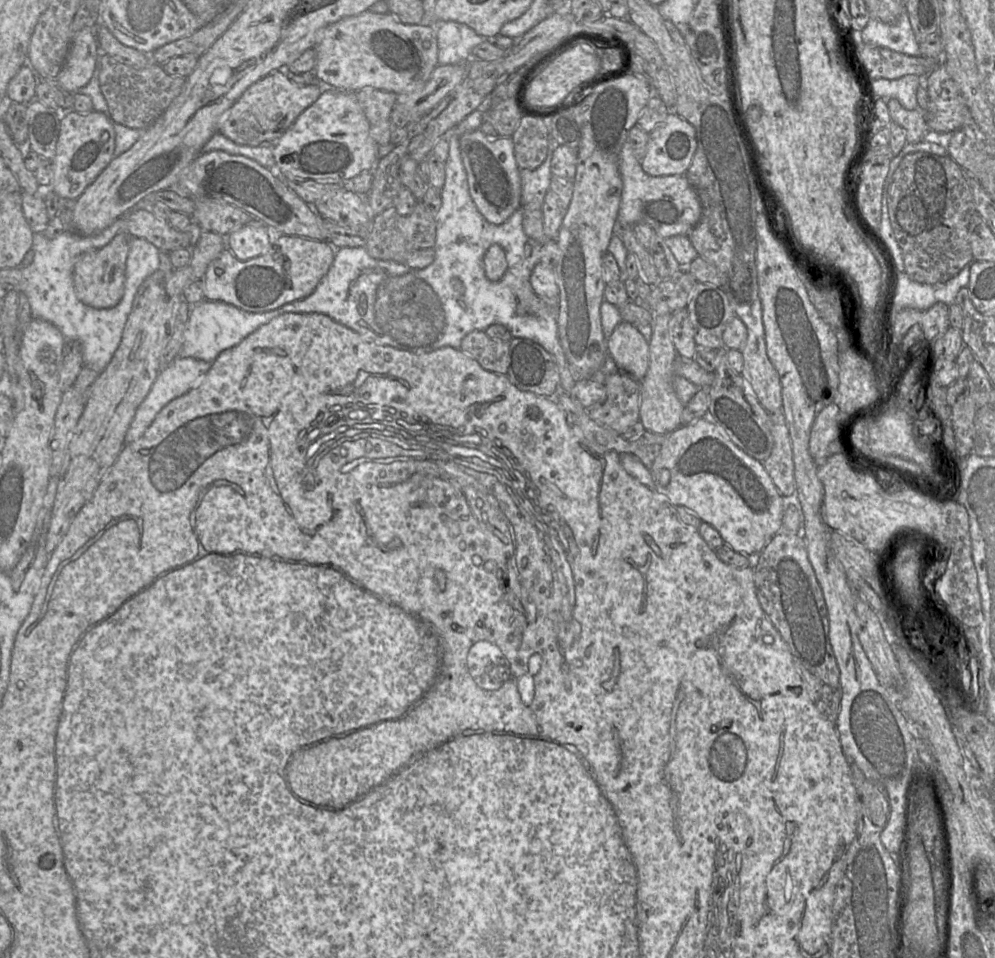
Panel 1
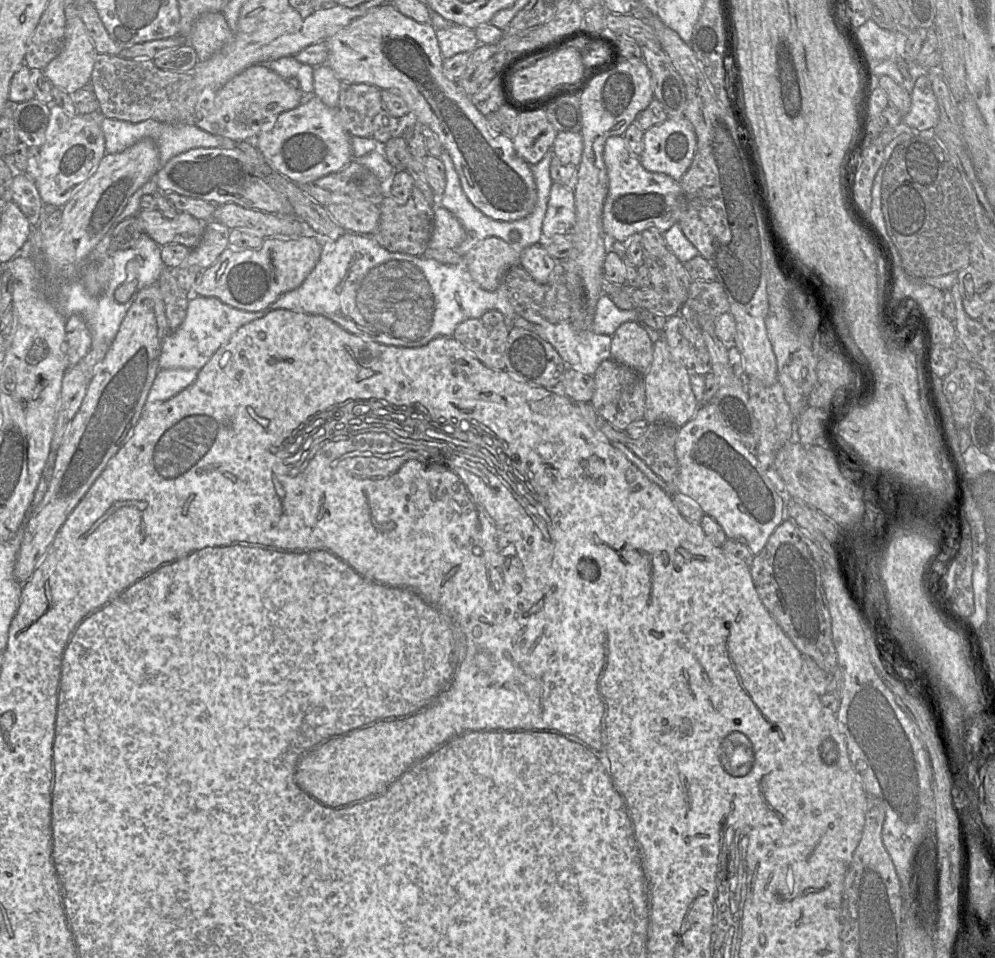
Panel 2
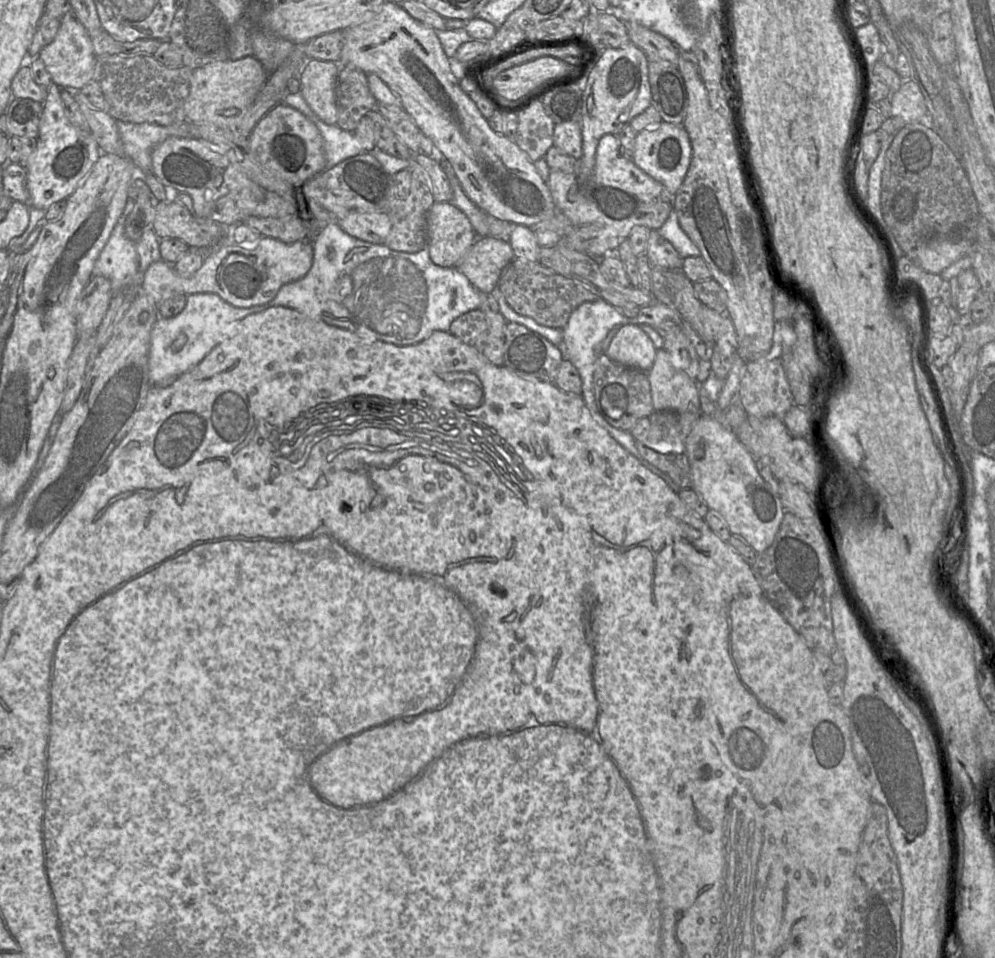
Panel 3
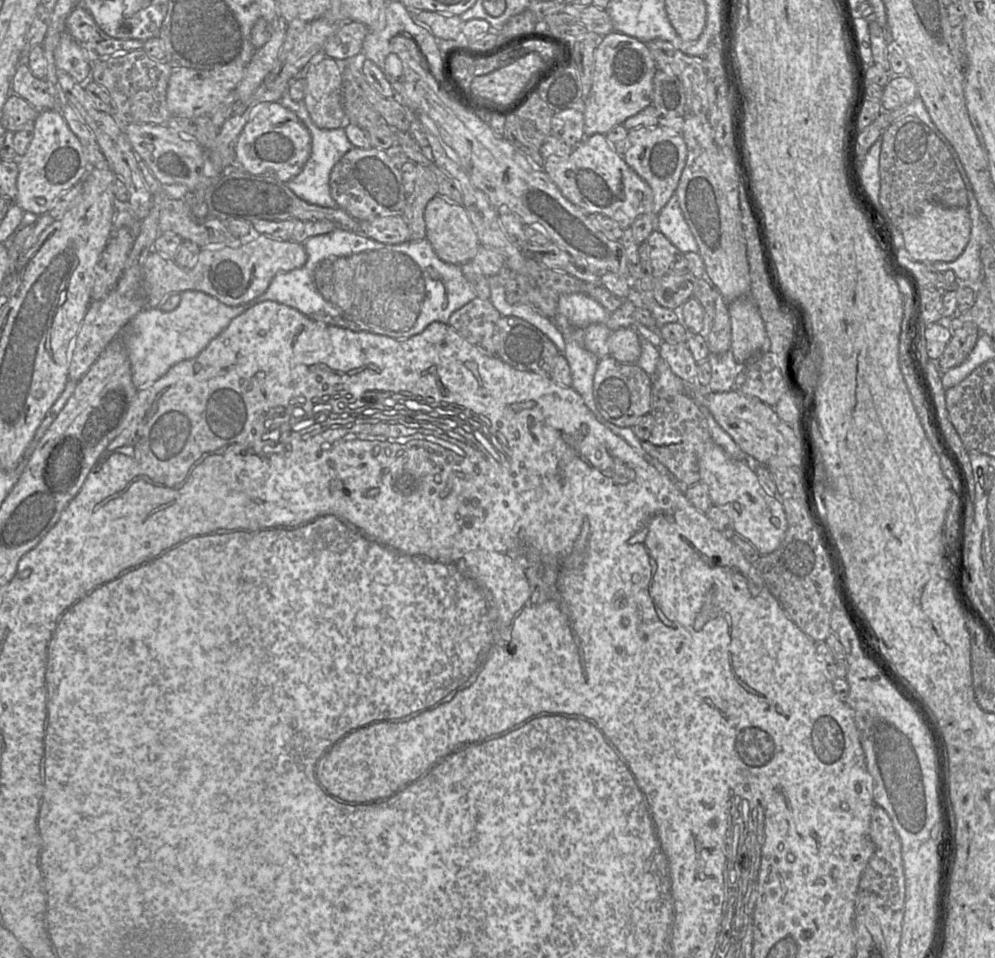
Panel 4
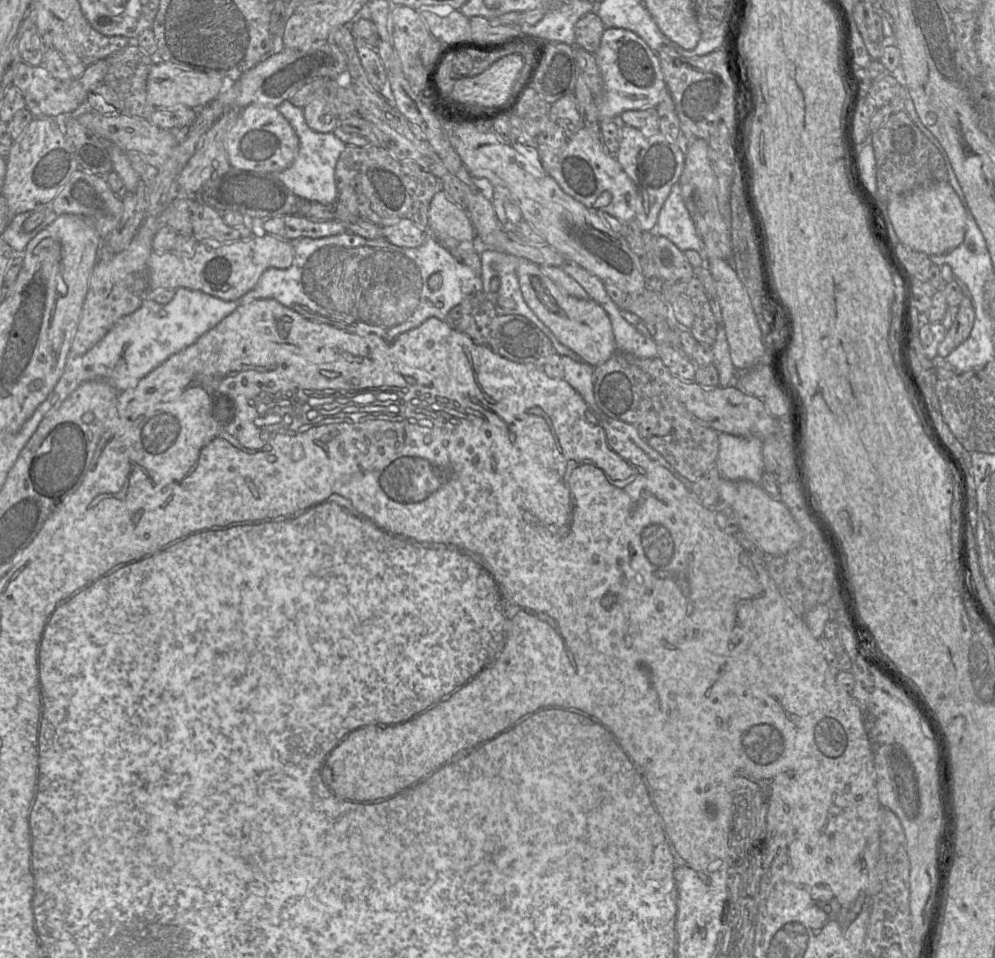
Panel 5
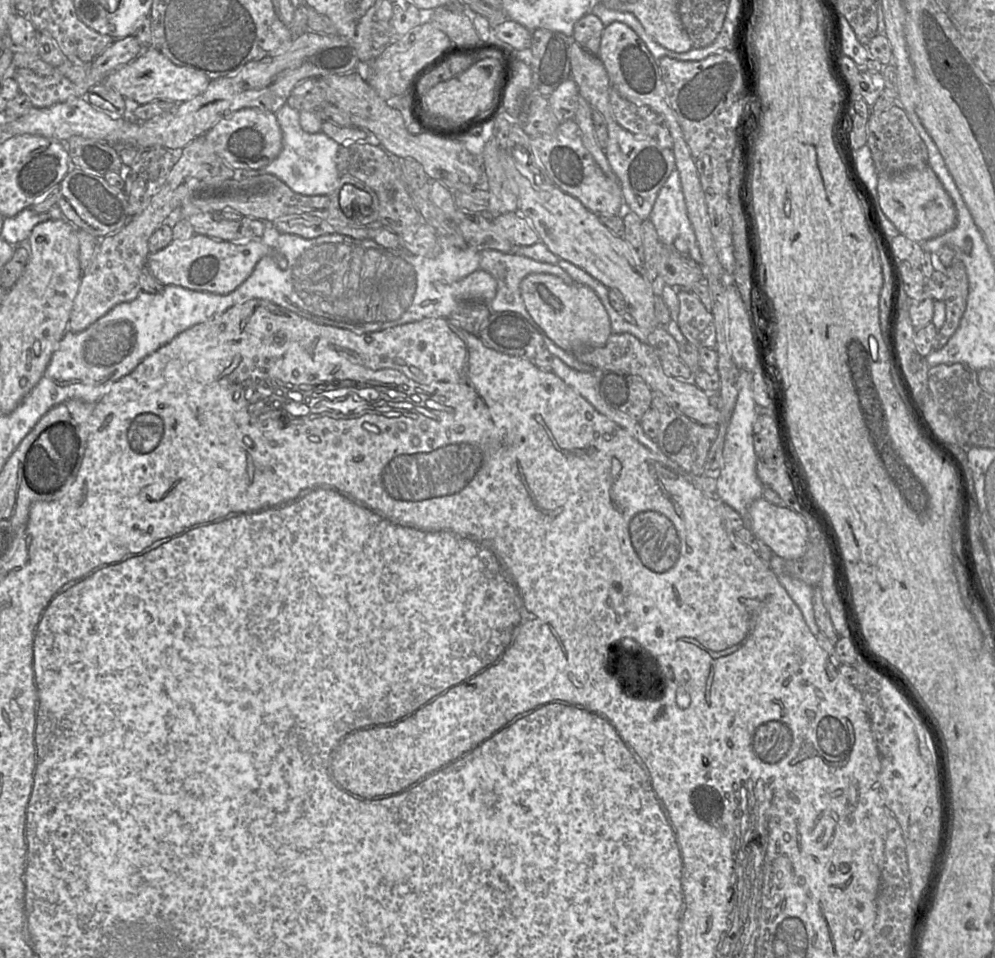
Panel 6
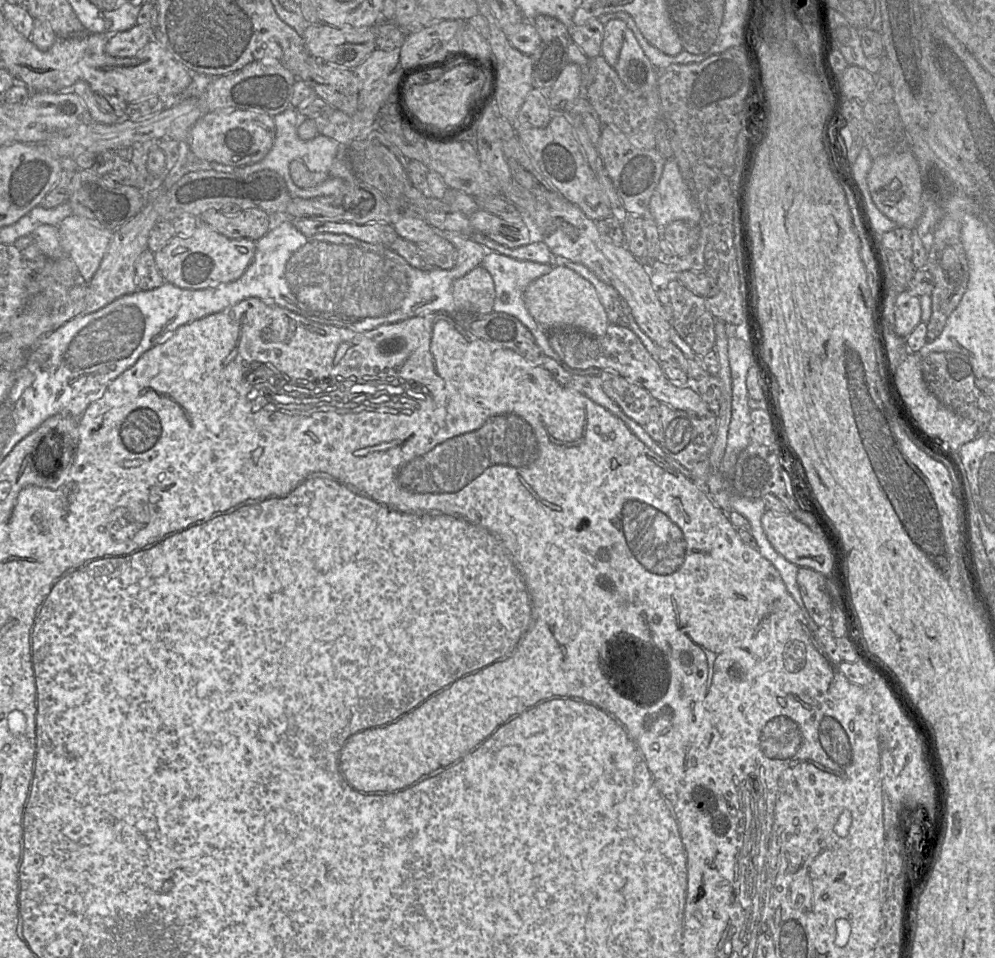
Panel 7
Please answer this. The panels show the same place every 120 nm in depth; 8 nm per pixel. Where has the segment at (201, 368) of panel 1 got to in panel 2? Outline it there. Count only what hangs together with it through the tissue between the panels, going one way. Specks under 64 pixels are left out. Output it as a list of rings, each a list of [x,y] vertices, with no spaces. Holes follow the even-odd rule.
[[[195,368],[159,369],[146,399],[144,411],[154,409],[190,386],[198,372]]]

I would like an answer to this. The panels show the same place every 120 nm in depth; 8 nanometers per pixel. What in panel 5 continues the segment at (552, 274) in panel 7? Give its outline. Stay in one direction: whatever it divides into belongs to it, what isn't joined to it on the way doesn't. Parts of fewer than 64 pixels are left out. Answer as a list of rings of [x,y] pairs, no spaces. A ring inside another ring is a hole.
[[[526,259],[519,260],[516,275],[522,298],[528,308],[561,344],[578,355],[583,362],[596,367],[618,352],[610,319],[597,302],[567,294],[541,273],[539,265]]]

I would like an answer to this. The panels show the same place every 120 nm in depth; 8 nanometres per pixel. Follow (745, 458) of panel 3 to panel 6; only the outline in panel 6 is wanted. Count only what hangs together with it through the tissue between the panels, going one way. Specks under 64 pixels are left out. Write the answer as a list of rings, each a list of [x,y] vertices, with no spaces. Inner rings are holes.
[[[761,497],[749,506],[750,530],[773,554],[796,560],[806,552],[807,527],[793,509],[774,505]]]

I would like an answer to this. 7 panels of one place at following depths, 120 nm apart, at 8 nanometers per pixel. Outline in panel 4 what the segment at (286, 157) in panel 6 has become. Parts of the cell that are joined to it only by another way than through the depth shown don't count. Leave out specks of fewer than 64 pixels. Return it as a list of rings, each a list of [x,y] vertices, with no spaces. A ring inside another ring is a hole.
[[[286,93],[279,102],[286,109],[294,112],[310,132],[312,140],[311,155],[302,171],[286,183],[287,187],[300,199],[309,204],[326,208],[336,208],[337,203],[331,196],[329,179],[335,164],[354,146],[347,138],[343,128],[321,129],[312,121],[304,101],[295,102]]]

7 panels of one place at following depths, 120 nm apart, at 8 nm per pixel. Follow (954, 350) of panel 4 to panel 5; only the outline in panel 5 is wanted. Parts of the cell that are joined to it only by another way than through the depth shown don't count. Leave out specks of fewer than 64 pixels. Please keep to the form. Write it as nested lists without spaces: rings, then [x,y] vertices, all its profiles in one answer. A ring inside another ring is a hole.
[[[968,295],[964,296],[958,306],[958,312],[952,326],[939,344],[937,355],[945,358],[969,337],[975,320],[975,312]]]

